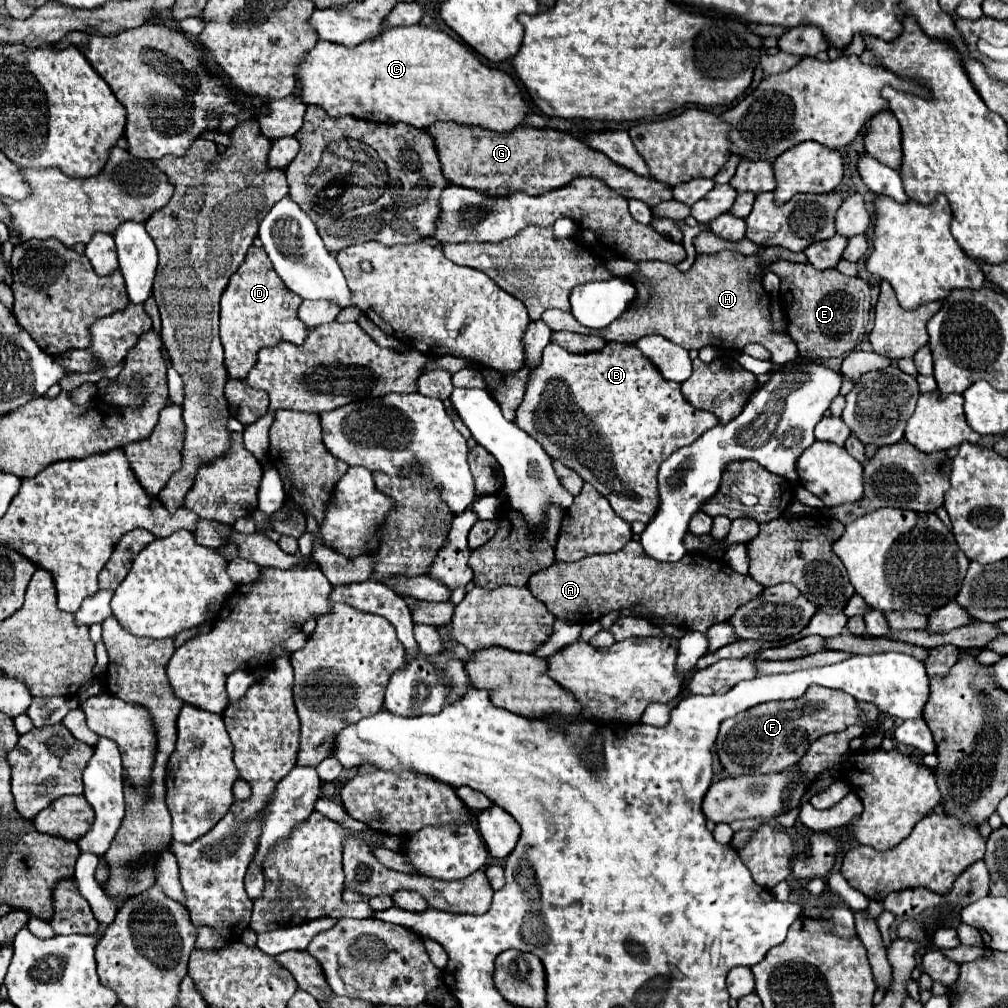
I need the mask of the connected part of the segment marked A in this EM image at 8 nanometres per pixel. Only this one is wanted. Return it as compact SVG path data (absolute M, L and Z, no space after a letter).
M629 541L621 551L609 555L587 555L575 563L555 561L545 571L535 573L527 587L555 617L581 625L597 621L611 611L635 611L637 615L647 613L665 625L701 633L707 633L715 623L727 621L737 607L763 591L761 583L733 571L721 557L693 551L677 563L661 563L649 559L639 541Z

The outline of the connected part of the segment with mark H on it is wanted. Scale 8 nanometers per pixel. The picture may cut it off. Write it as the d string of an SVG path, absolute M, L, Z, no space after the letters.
M767 247L767 251L761 253L761 259L759 259L759 255L745 257L735 251L719 251L715 255L699 253L689 271L679 271L675 265L661 263L661 261L637 263L637 273L627 277L635 285L637 297L633 299L629 309L619 319L615 319L609 327L599 329L599 331L587 329L569 311L561 311L561 309L547 309L541 315L541 319L551 327L551 331L575 331L575 333L585 333L585 335L597 335L597 337L605 339L607 343L635 343L637 339L641 339L645 335L663 335L665 339L681 345L687 351L707 347L709 343L711 343L711 347L725 347L725 349L741 351L749 343L761 343L763 347L769 349L771 361L775 365L785 365L785 363L793 361L793 357L797 357L799 353L787 333L775 333L771 327L769 295L763 289L763 283L761 283L763 271L759 267L759 263L767 265L777 259L785 259L785 261L793 261L793 263L807 263L807 257L803 253L793 253L785 247Z

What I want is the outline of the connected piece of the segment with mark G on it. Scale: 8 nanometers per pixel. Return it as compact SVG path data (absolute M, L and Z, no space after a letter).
M437 121L427 127L427 131L435 137L441 169L449 183L471 187L487 195L509 195L509 189L525 191L529 195L543 195L551 189L559 189L571 183L577 177L597 177L623 197L641 199L651 209L663 201L673 199L669 185L645 179L613 163L607 155L591 149L585 141L557 129L535 129L519 125L509 133L499 133L479 125Z

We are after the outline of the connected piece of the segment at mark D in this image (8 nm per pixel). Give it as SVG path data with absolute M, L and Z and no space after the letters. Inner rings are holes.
M251 245L245 261L231 275L221 297L221 343L225 349L225 367L231 379L243 379L247 375L257 361L257 351L261 347L271 347L279 341L291 341L295 345L303 343L309 329L297 317L301 301L299 295L293 295L293 291L277 279L265 251Z

